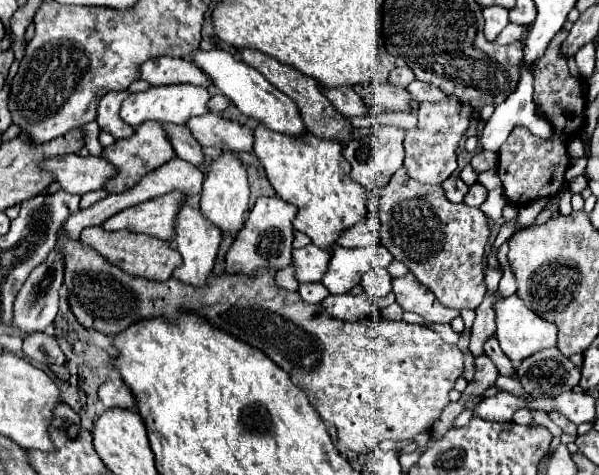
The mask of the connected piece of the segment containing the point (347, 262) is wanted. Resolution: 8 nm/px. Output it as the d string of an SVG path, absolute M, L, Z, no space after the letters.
M384 245L376 247L362 247L362 249L346 249L346 247L334 247L332 259L328 265L328 273L322 279L322 285L330 293L348 293L352 287L356 287L366 275L366 271L374 267L390 267L394 257Z

